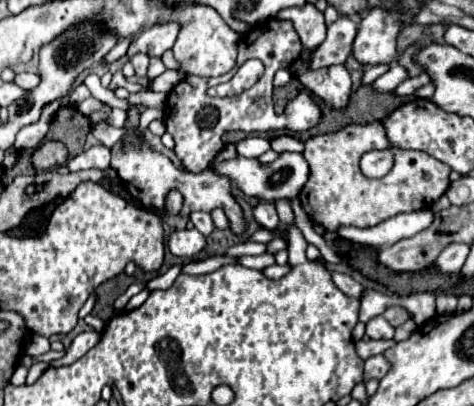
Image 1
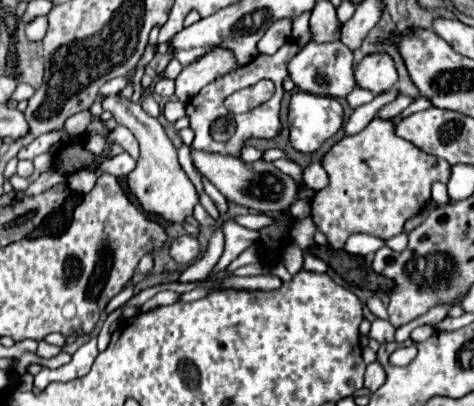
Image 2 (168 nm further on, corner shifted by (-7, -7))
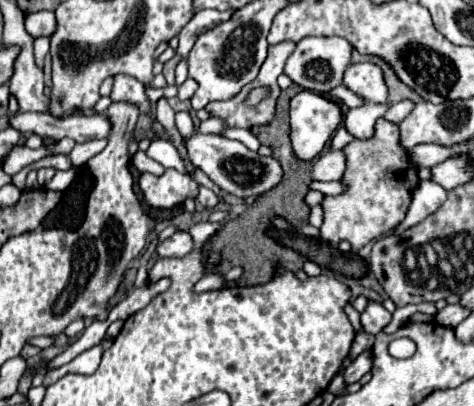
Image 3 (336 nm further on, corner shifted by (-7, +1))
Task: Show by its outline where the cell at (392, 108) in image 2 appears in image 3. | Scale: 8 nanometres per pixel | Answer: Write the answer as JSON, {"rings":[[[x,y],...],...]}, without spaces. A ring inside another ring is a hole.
{"rings":[[[364,104],[360,108],[348,110],[344,116],[344,124],[354,138],[370,138],[374,132],[374,122],[386,114],[390,104]]]}

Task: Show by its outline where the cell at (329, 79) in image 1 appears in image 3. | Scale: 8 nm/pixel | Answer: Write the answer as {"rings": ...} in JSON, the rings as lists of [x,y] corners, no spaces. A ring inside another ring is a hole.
{"rings":[[[302,38],[296,44],[296,50],[286,62],[284,74],[292,78],[292,82],[300,84],[306,90],[318,92],[318,94],[328,94],[332,88],[342,84],[344,72],[350,66],[350,56],[352,56],[352,44],[348,44],[344,38]]]}

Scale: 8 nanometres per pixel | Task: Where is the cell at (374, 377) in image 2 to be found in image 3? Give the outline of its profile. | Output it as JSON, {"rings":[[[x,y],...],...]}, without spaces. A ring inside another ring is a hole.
{"rings":[[[362,352],[346,370],[344,370],[344,380],[346,384],[358,382],[366,372],[372,372],[372,352]]]}

